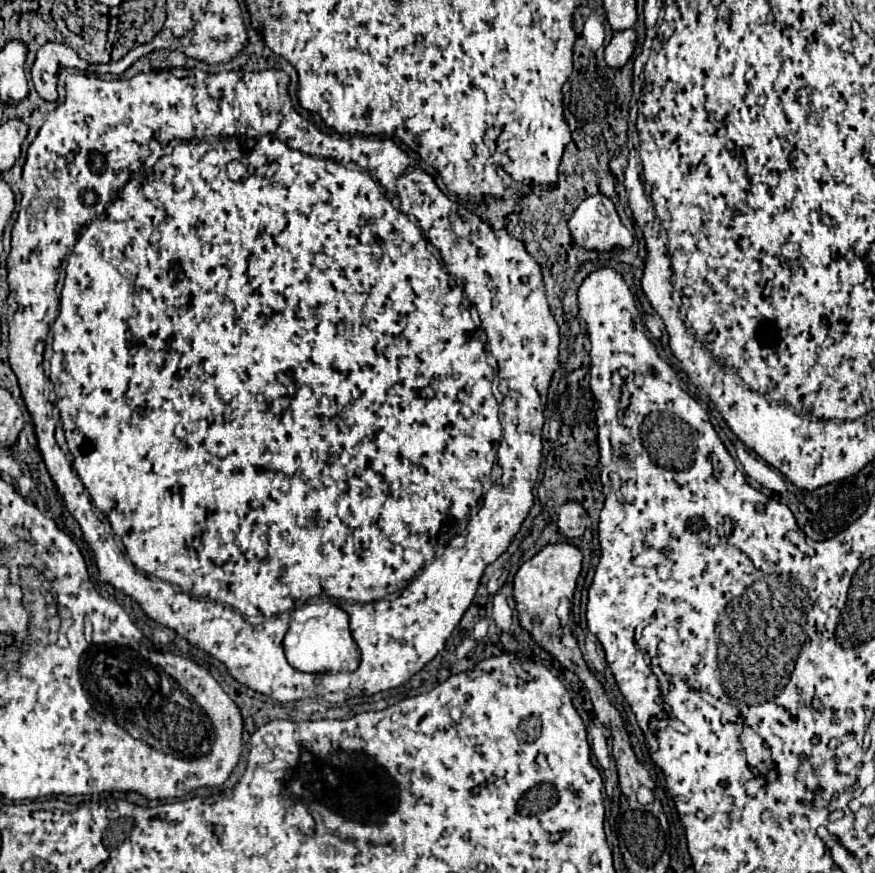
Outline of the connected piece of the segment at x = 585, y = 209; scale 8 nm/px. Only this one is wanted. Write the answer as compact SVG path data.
M596 194L586 198L568 222L574 242L588 250L606 252L616 246L630 248L634 238L620 222L620 216L610 198Z

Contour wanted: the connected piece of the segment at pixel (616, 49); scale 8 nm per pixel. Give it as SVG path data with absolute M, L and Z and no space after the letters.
M634 28L616 32L614 38L610 40L610 44L606 46L606 52L604 52L606 64L610 68L622 68L628 62L628 58L632 56L634 46L636 46L636 32L634 32Z

